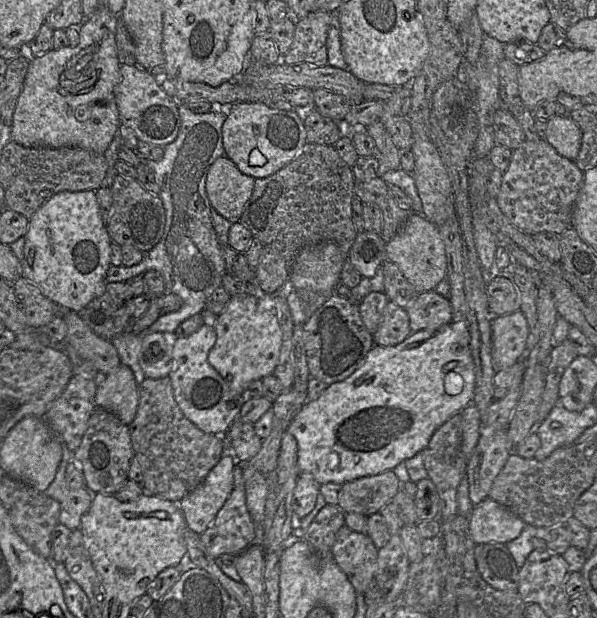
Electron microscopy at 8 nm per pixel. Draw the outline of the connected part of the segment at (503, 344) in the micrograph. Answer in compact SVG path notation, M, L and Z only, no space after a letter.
M519 310L492 320L492 360L495 372L514 365L527 352L529 328Z

